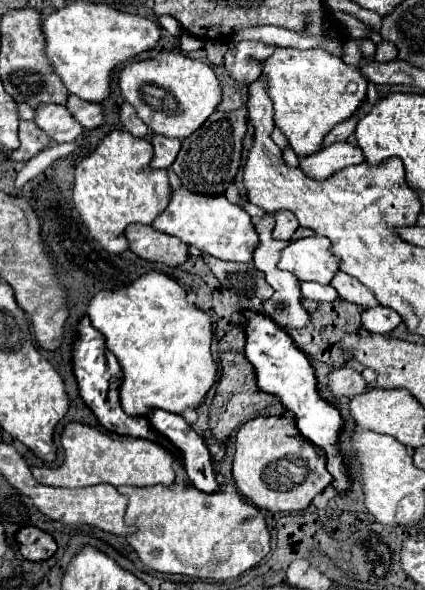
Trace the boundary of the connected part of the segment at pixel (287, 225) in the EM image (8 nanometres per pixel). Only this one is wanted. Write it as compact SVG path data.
M278 210L272 212L274 216L274 230L272 230L272 238L274 240L290 240L294 230L298 228L298 220L292 212L288 210Z

